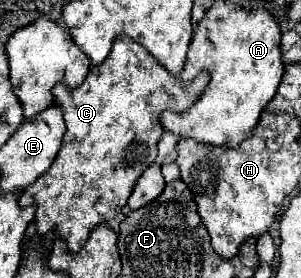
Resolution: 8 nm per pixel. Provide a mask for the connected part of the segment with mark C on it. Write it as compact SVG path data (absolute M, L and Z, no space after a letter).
M125 34L115 38L109 56L101 64L91 68L91 72L87 74L81 86L65 88L65 84L59 82L53 88L53 96L63 108L63 116L67 124L63 144L51 168L43 176L39 176L35 184L27 186L19 196L19 206L23 208L29 204L37 206L37 214L35 214L37 232L55 230L55 236L67 240L67 246L71 252L79 252L89 238L91 230L95 228L95 224L105 222L105 216L101 216L95 210L95 204L105 202L113 210L121 210L127 204L127 198L131 196L133 186L137 184L141 172L155 160L157 140L165 132L159 122L161 112L175 106L185 106L187 110L201 96L207 82L209 82L209 74L201 72L195 80L183 86L179 76L169 74L139 42L135 42Z

